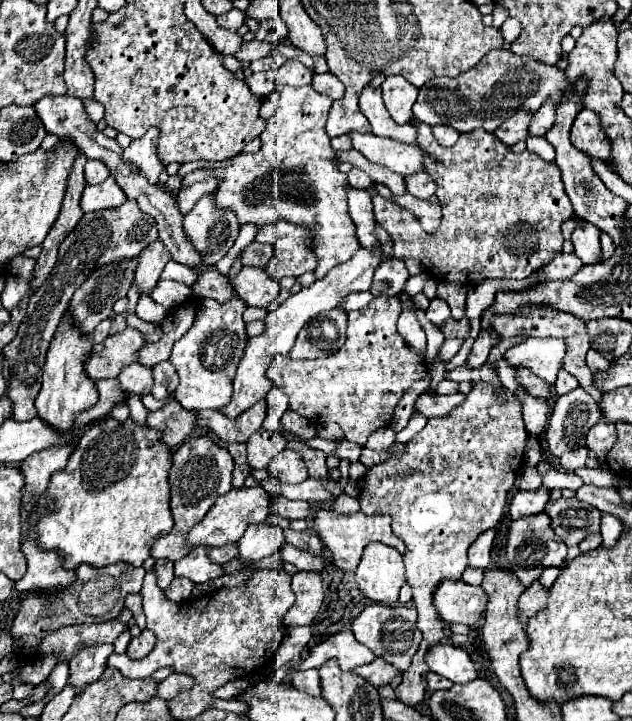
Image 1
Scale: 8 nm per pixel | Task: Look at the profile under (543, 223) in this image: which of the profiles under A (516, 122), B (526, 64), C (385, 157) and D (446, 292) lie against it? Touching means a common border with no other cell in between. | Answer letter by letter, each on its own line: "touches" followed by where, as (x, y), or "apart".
A: touches (500, 140)
B: touches (477, 128)
C: touches (422, 156)
D: touches (453, 282)

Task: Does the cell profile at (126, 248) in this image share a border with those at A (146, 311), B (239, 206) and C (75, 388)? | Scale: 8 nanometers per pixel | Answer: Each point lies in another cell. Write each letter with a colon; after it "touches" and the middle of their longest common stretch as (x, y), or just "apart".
A: apart
B: apart
C: touches (43, 365)

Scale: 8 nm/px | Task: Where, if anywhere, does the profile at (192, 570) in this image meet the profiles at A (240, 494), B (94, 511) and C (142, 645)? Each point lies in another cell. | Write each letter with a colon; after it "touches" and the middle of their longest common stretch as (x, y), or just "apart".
A: touches (200, 545)
B: apart
C: apart

